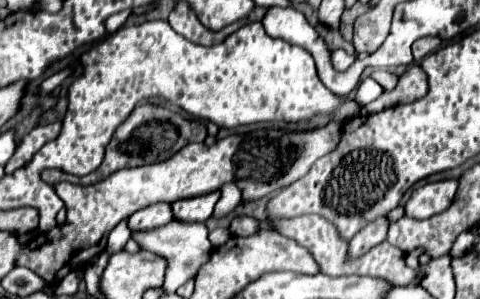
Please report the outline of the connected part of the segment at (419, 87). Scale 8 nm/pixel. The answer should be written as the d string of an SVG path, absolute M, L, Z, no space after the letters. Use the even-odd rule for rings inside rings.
M412 64L400 78L394 90L384 92L378 100L374 100L372 104L366 106L366 114L390 108L394 104L406 104L406 102L414 102L420 100L426 94L428 88L428 76L426 72L420 68L420 64Z

